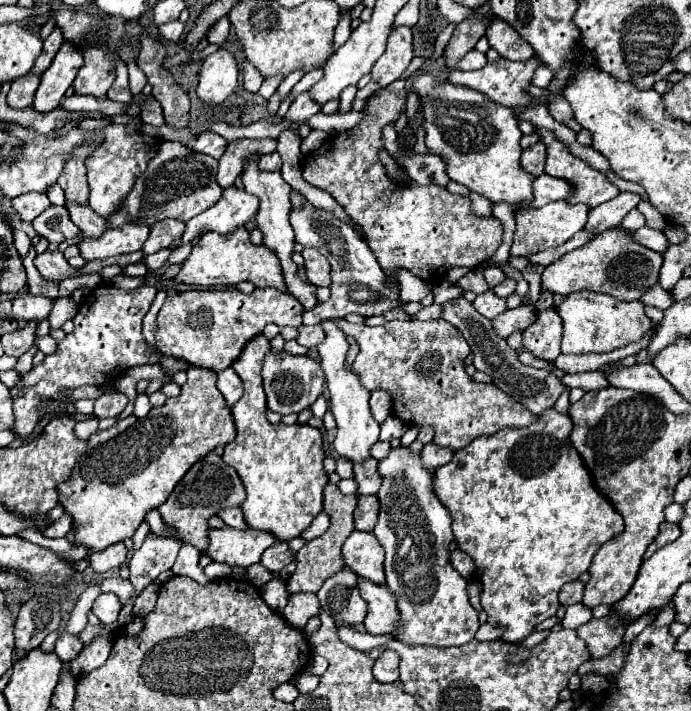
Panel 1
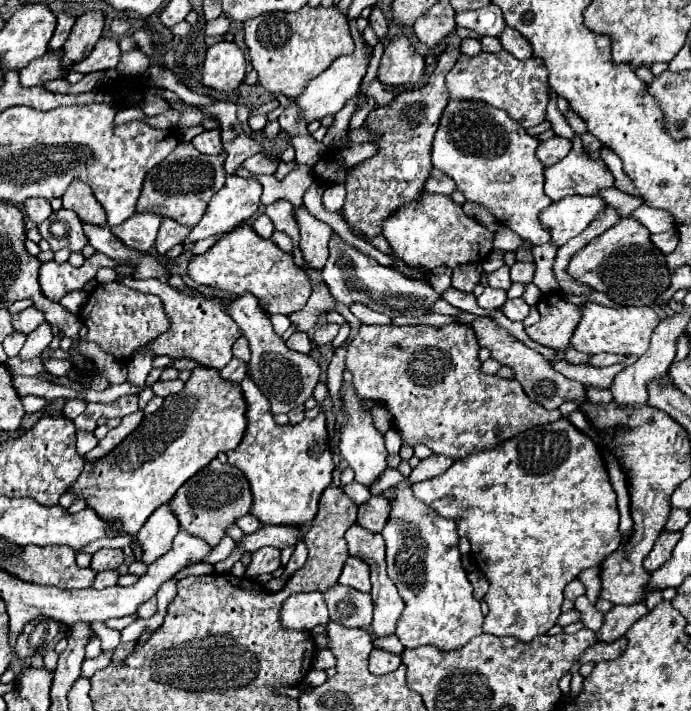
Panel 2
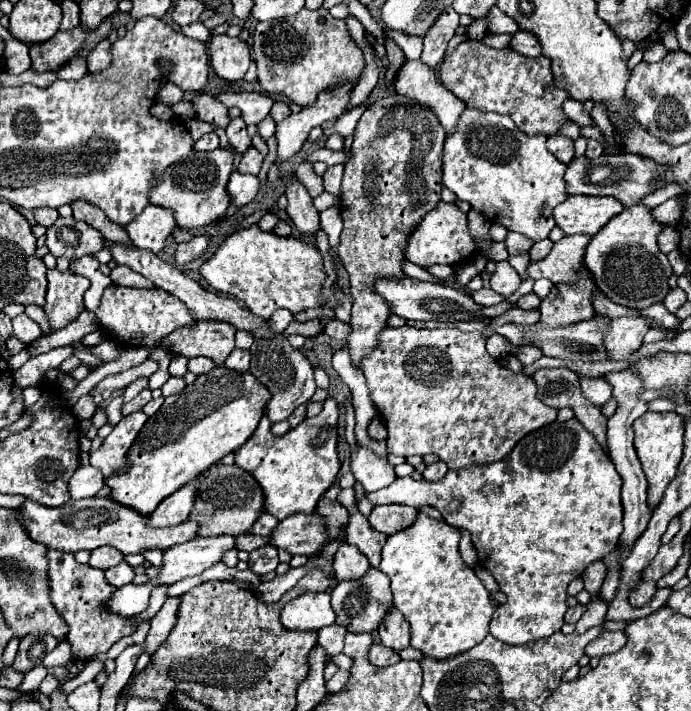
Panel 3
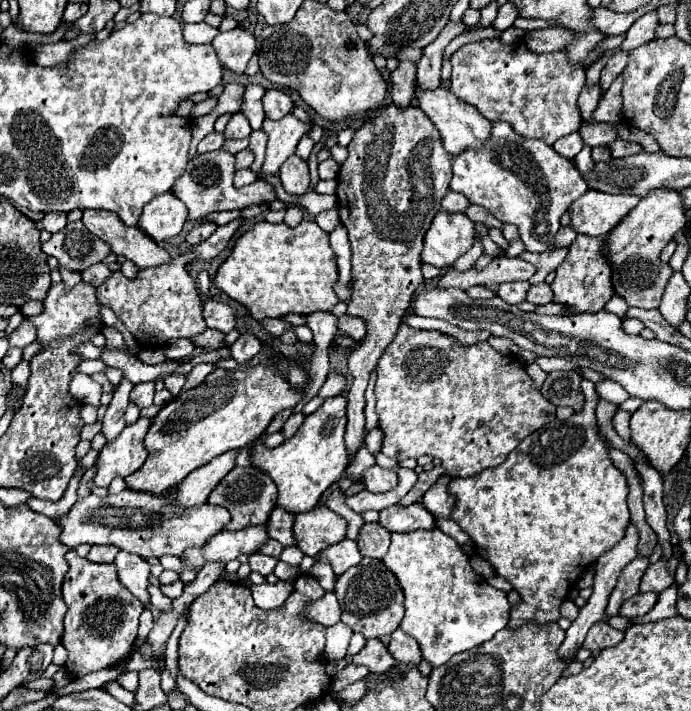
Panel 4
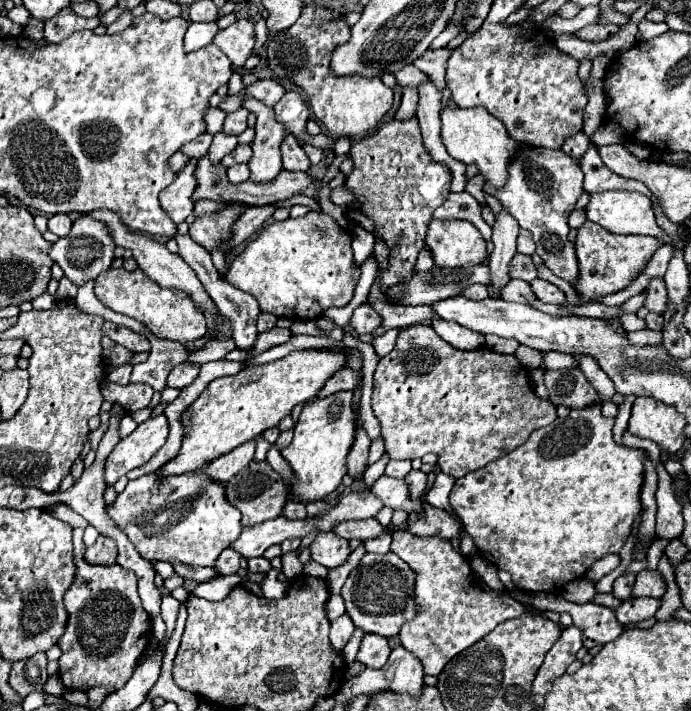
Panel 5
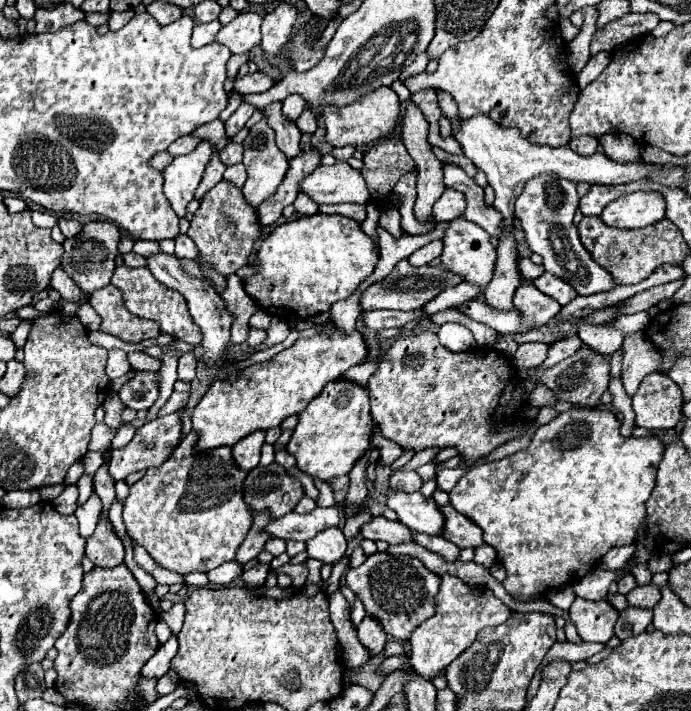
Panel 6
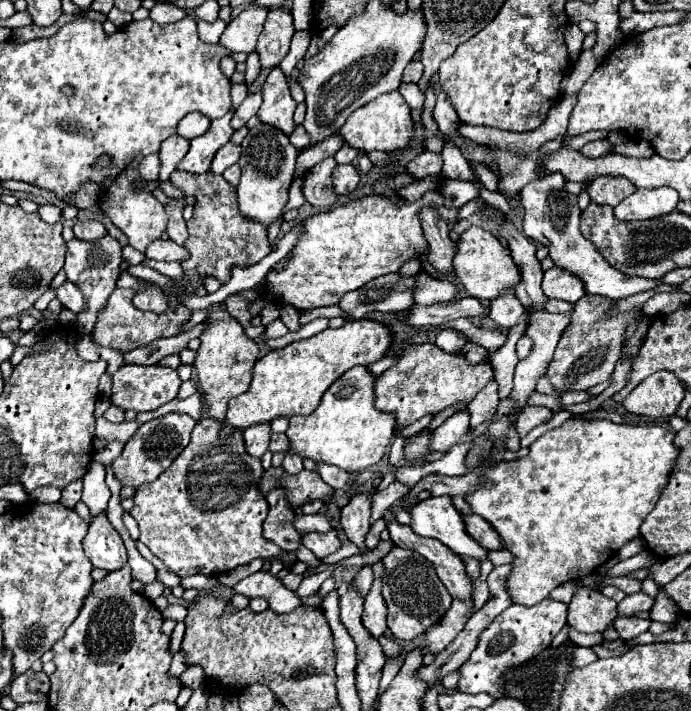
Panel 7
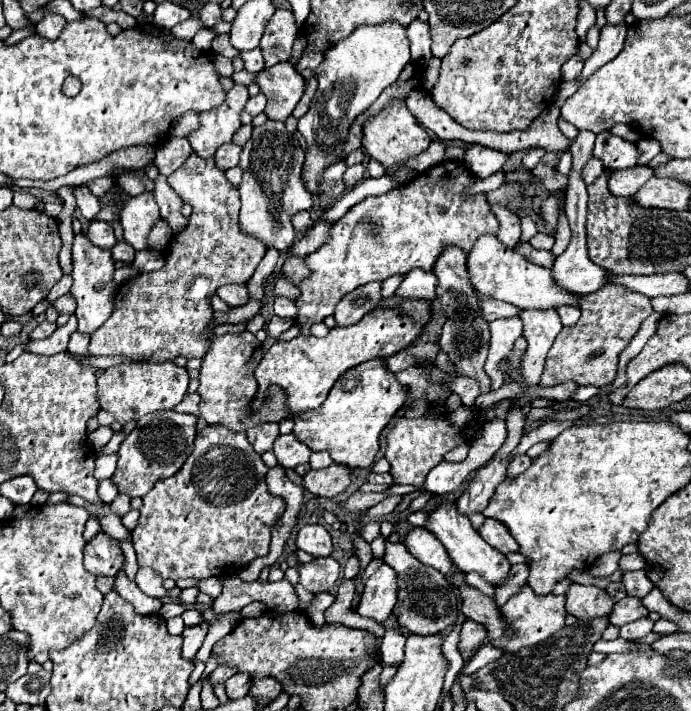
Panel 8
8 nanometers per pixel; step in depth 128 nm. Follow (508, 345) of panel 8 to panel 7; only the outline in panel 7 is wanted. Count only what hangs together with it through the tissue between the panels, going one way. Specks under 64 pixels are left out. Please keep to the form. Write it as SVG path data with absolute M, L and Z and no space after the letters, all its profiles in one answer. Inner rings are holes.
M508 288L508 292L502 292L500 296L496 296L496 300L490 302L490 318L496 322L498 328L512 328L522 314L524 306L520 304L520 300L516 300L512 288ZM496 380L488 382L488 386L470 402L468 412L470 412L470 428L476 428L482 422L492 420L492 416L496 414L498 408L498 384Z

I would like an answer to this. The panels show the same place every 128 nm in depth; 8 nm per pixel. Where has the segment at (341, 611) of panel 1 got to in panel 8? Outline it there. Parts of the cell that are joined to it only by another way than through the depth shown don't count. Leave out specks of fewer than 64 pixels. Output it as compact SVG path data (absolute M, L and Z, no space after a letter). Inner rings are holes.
M386 542L386 554L384 554L384 562L388 566L392 566L398 574L398 602L394 606L394 616L398 622L398 628L408 630L410 634L420 634L420 636L428 636L428 634L436 634L452 624L456 624L458 620L458 596L452 590L452 586L448 584L448 580L432 566L422 564L420 560L416 560L404 544L392 544Z

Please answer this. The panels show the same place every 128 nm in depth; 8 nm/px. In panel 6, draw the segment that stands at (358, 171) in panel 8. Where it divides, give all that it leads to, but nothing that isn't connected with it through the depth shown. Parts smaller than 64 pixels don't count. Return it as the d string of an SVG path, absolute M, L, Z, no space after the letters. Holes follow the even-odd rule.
M336 162L330 168L318 166L300 182L300 192L310 196L316 204L368 204L366 182L348 162Z

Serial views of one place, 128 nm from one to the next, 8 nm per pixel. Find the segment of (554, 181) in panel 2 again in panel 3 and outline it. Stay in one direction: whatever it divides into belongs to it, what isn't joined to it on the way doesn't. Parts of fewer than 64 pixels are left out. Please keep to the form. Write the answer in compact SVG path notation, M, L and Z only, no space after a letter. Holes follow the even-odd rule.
M614 154L614 156L598 156L594 160L586 156L574 156L572 162L566 164L564 180L568 184L568 194L588 194L588 196L612 196L620 200L624 206L636 204L646 194L654 192L656 176L664 172L662 166L654 164L654 160L640 158L634 154Z

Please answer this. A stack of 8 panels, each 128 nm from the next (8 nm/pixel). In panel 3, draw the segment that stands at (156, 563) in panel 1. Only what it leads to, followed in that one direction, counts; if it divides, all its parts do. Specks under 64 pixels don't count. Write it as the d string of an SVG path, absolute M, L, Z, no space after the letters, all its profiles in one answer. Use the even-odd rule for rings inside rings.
M194 478L190 484L186 484L178 492L174 492L174 496L168 496L166 500L162 500L160 506L150 514L148 526L160 528L160 526L176 526L176 524L182 524L188 518L188 514L190 514L190 510L194 506L196 480L198 478Z

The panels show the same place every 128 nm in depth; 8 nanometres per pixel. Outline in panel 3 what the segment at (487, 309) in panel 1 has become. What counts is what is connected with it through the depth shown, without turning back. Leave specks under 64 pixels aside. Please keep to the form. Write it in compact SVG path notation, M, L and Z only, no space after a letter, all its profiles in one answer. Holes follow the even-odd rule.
M484 286L482 290L478 290L478 292L472 294L472 300L474 300L476 304L480 304L480 306L494 306L494 304L500 304L500 302L504 300L504 296L500 296L500 294L494 292L492 288Z

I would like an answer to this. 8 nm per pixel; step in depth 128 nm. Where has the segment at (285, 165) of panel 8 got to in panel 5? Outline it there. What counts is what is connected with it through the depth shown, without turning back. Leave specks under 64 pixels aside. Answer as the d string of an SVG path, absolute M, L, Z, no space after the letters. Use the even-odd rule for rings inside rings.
M232 74L228 82L228 94L240 96L242 98L242 108L252 110L258 120L256 120L256 140L252 144L252 160L248 162L250 166L250 180L252 182L268 182L278 176L282 170L282 160L280 160L280 144L284 138L290 134L284 124L280 124L274 116L274 110L266 108L262 102L256 98L250 98L246 92L246 86L242 82L240 74Z

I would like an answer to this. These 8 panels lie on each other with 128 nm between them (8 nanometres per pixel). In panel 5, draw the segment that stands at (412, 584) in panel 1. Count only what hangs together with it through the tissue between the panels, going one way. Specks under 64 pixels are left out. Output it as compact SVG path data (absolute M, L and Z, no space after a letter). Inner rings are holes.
M394 530L392 552L416 572L414 596L418 614L402 626L398 636L402 646L420 658L424 672L430 676L438 676L456 654L482 640L498 624L528 614L526 608L508 592L492 590L480 578L470 576L472 570L468 558L458 554L450 540L440 540L434 536L424 538L404 530Z

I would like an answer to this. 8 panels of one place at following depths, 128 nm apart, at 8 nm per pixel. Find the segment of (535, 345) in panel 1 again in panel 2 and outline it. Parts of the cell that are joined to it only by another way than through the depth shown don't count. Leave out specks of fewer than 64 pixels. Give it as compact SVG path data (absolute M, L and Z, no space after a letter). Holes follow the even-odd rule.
M552 292L540 298L538 312L540 320L526 328L526 334L546 348L566 350L570 346L570 336L580 320L578 306L564 302L560 294Z

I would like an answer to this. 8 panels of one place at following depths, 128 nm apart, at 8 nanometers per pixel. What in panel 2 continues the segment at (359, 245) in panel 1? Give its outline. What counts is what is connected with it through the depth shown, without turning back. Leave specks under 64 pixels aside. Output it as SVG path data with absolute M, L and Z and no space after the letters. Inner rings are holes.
M332 232L328 242L328 262L322 270L322 280L326 282L332 298L338 304L350 306L354 302L362 302L368 308L382 312L390 318L396 316L422 316L428 314L430 306L440 298L434 288L422 280L410 280L394 268L380 266L374 258L362 254L358 248L344 242L336 232Z

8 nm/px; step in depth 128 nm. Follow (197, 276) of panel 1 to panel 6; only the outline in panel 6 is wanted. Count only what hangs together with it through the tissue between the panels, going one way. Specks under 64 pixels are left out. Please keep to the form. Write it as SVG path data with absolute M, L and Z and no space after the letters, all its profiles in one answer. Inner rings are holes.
M314 214L314 216L298 216L286 220L262 240L252 266L256 272L242 280L246 294L266 312L278 318L312 318L330 310L330 304L338 300L346 300L358 286L364 282L378 262L378 252L374 248L372 238L368 238L356 220L350 220L340 214Z

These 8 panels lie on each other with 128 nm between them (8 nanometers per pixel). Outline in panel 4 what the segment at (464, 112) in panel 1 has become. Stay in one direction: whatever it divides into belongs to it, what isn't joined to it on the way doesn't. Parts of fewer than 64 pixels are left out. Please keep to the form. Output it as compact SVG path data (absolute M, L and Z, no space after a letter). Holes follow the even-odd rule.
M492 122L490 136L482 148L466 148L454 158L450 190L464 194L470 204L486 208L504 224L514 224L520 230L526 252L546 252L560 230L562 214L588 186L576 166L558 156L544 140L524 138L510 124Z

